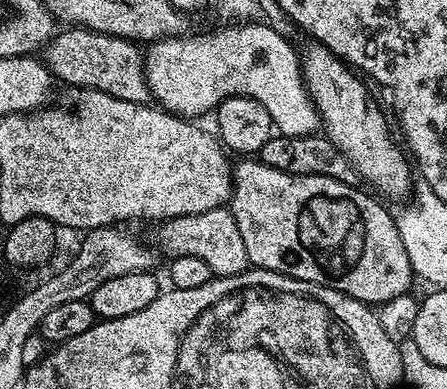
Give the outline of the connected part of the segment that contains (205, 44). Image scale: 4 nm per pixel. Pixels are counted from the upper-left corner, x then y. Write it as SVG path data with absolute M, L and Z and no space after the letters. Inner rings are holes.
M242 21L238 27L222 27L207 35L173 35L171 39L156 39L144 51L145 78L153 102L163 111L183 117L198 117L213 112L228 97L252 97L268 109L274 130L280 135L312 135L319 130L316 105L311 101L302 80L302 61L299 52L277 31L263 21Z

